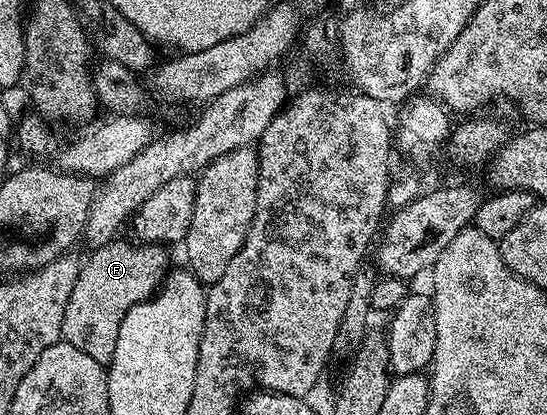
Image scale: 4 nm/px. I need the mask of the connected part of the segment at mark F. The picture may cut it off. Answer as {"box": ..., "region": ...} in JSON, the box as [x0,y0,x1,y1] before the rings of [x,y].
{"box":[62,241,168,365],"region":[[[115,241],[93,248],[86,263],[84,259],[79,266],[72,297],[68,297],[68,309],[64,309],[62,339],[103,365],[112,361],[120,321],[124,321],[128,309],[155,294],[168,274],[165,246],[130,243]]]}

